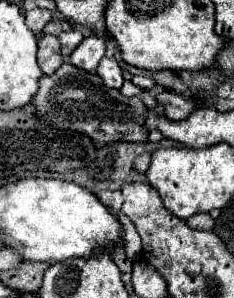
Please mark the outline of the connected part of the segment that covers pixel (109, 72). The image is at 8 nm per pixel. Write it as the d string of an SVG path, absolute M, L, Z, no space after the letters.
M105 56L105 58L101 60L99 68L97 68L97 74L101 76L101 80L103 80L103 84L105 84L107 88L119 90L119 88L123 86L123 72L121 72L121 68L119 68L119 64L117 64L115 58L107 58L107 56Z

